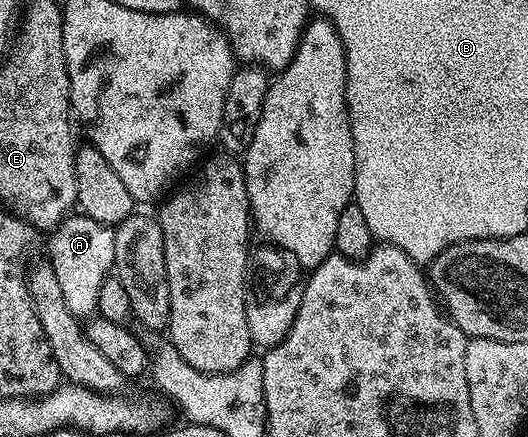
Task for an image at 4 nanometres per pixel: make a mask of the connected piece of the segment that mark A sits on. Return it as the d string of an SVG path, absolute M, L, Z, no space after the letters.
M72 215L57 226L49 237L48 263L56 271L56 280L60 282L64 300L68 302L68 311L80 319L89 318L97 310L100 287L114 268L114 229L96 223L96 219L85 215Z

